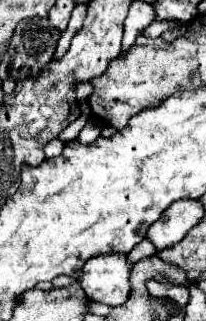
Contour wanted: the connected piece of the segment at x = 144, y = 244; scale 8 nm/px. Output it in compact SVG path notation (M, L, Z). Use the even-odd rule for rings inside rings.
M144 239L144 241L140 241L140 243L128 253L128 259L130 259L132 263L136 263L136 261L140 261L140 259L144 259L144 257L150 257L150 255L158 255L158 251L154 249L152 243L148 243L148 239Z

